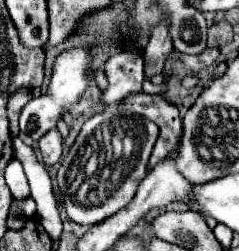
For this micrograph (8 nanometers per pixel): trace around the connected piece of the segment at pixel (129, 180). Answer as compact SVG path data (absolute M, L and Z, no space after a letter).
M106 108L104 112L88 118L80 134L76 136L72 148L62 158L60 170L56 174L56 182L68 218L76 224L100 224L102 220L122 210L134 198L138 184L146 176L146 164L152 154L156 138L158 138L158 126L152 120L120 120L112 116L112 108Z

